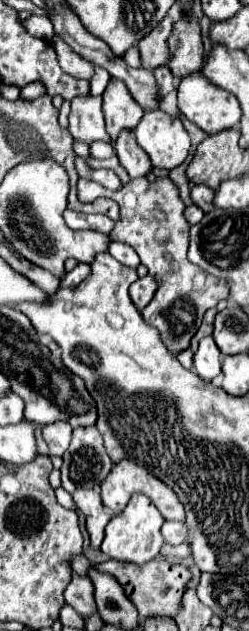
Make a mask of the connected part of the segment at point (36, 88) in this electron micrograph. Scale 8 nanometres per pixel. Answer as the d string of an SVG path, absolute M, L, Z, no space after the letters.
M30 83L26 87L22 87L22 99L36 99L40 95L46 93L46 87L42 87L42 83Z

